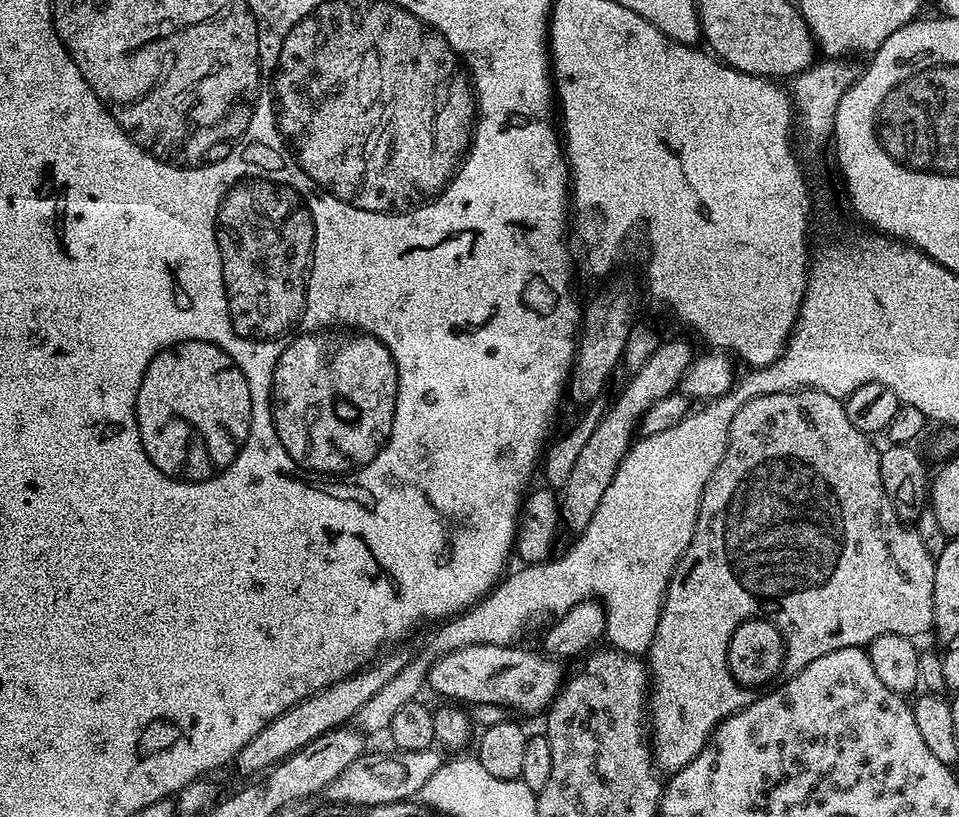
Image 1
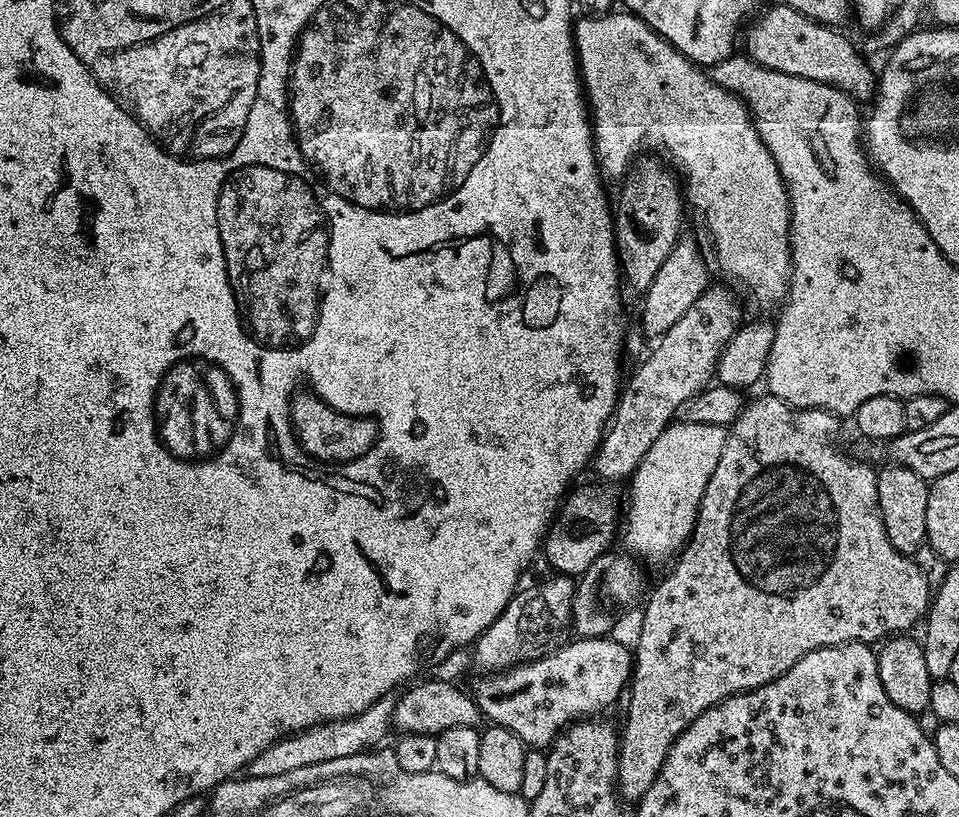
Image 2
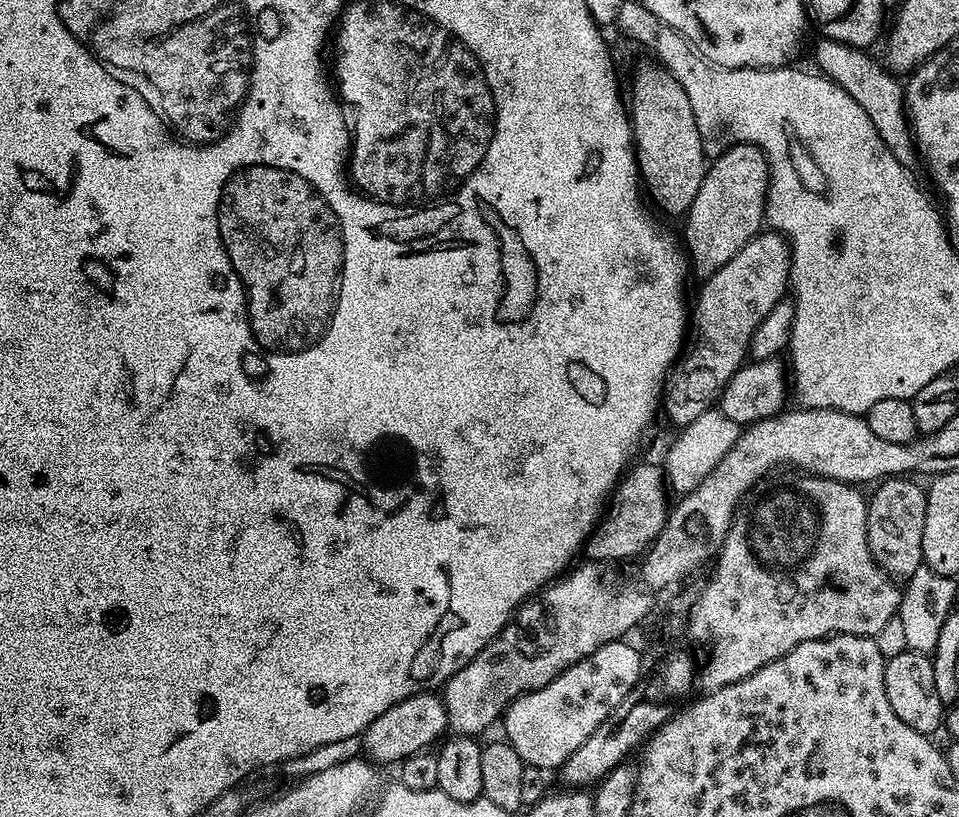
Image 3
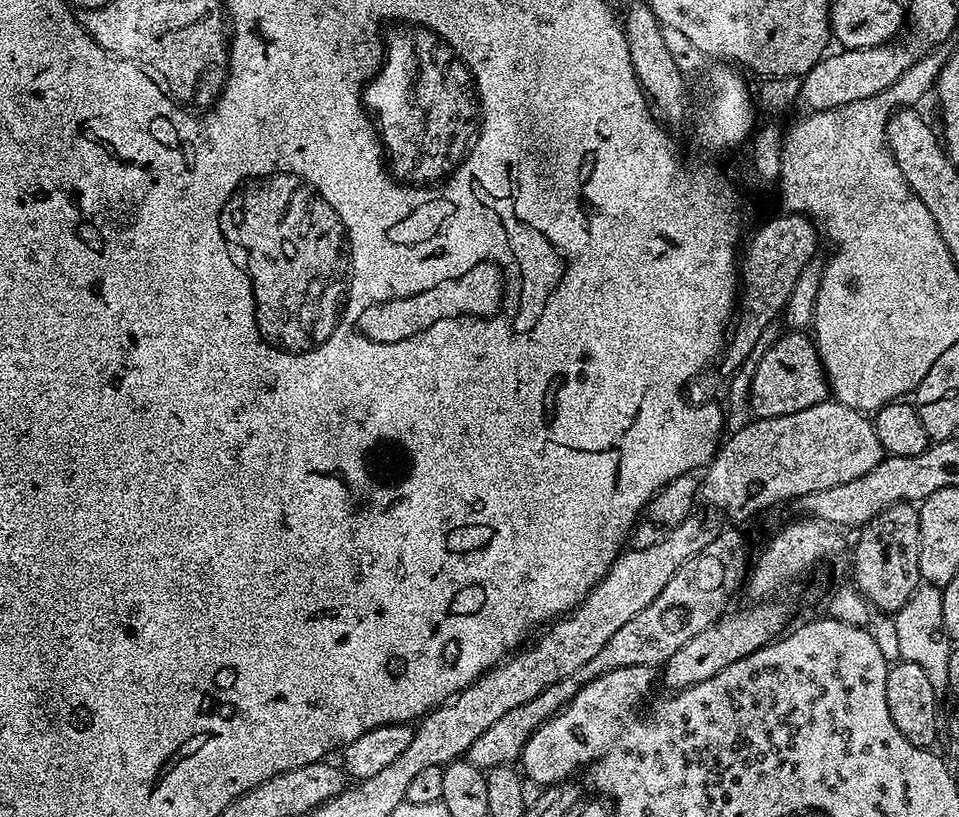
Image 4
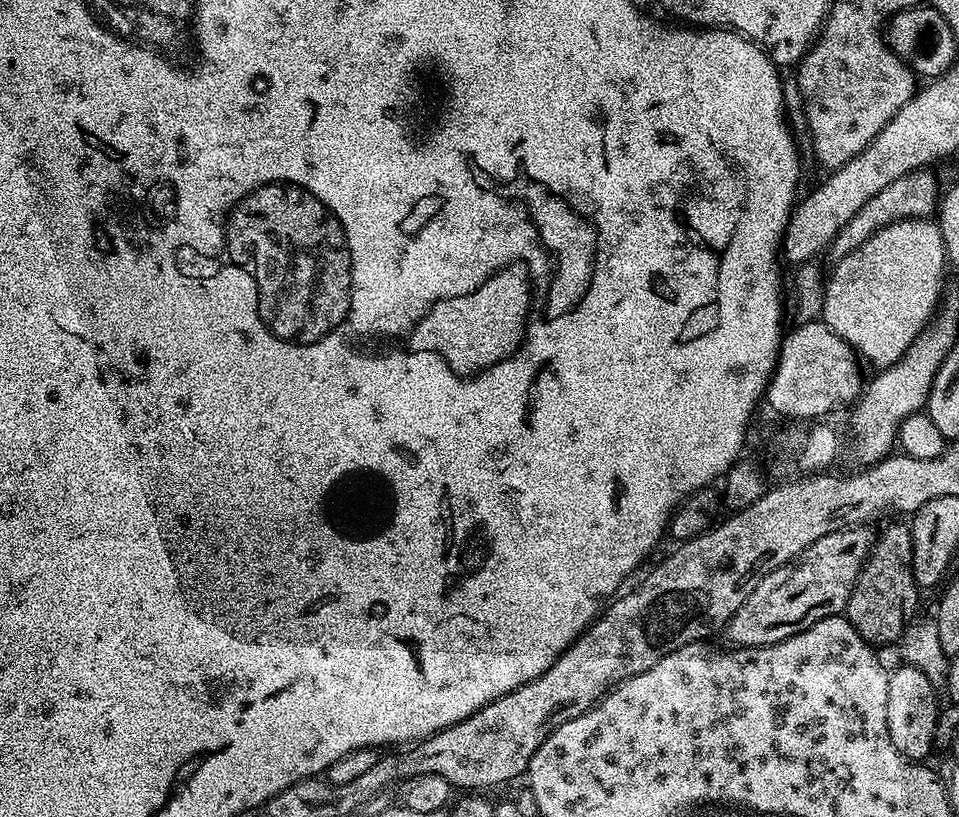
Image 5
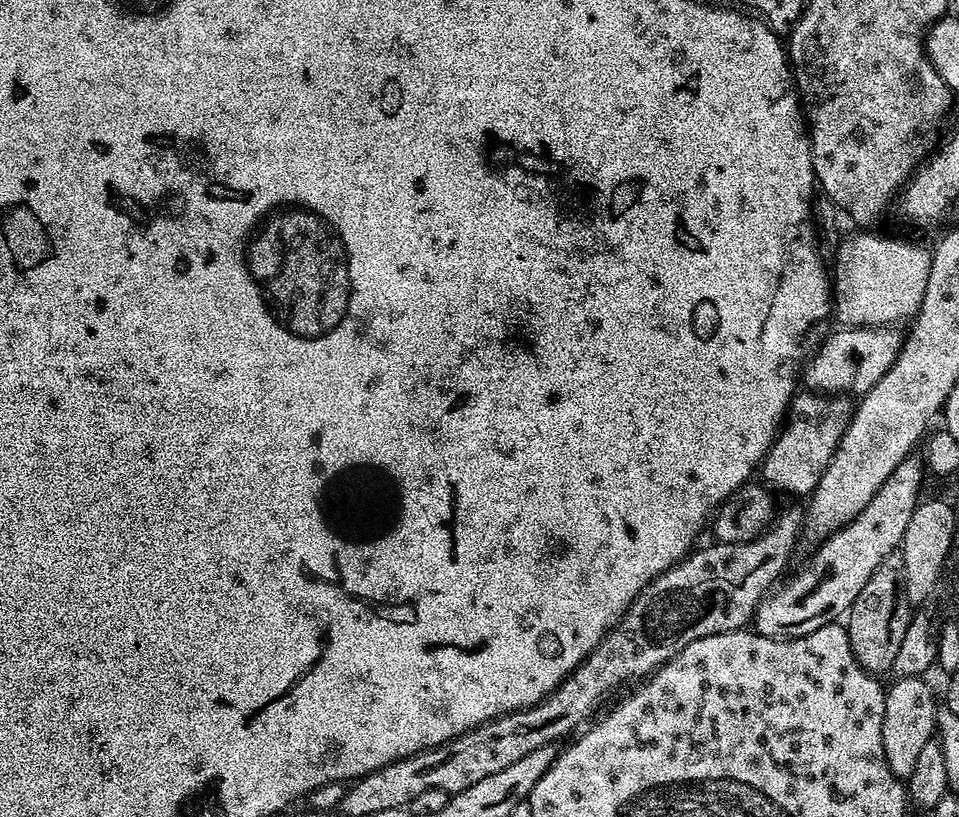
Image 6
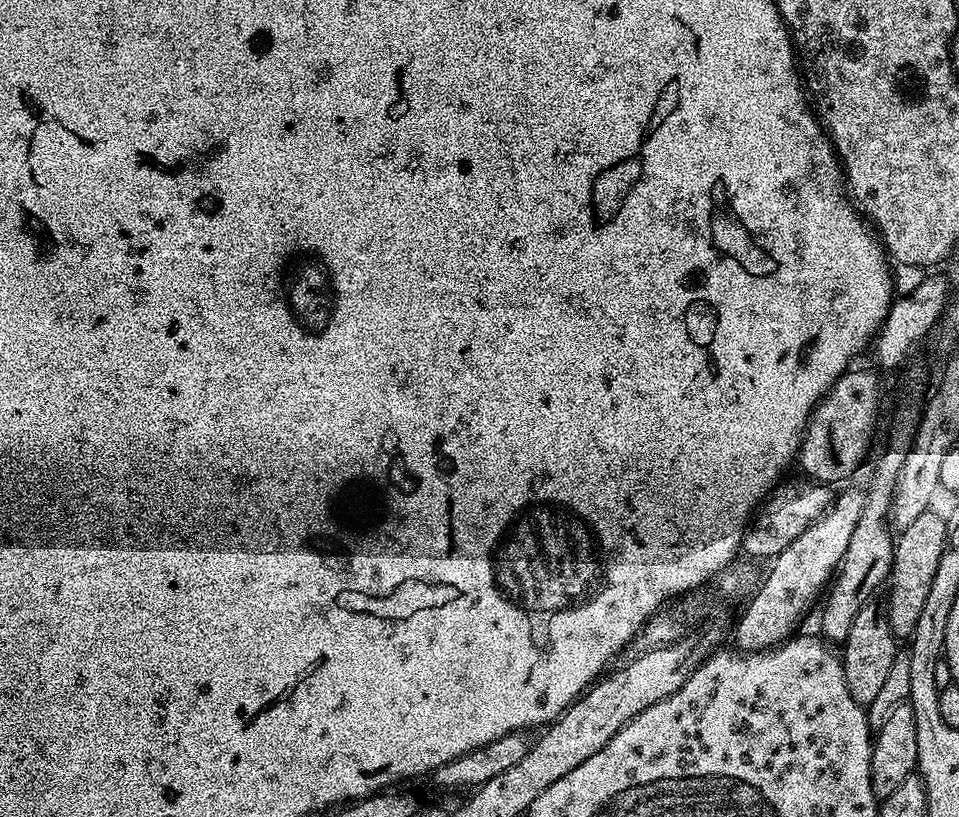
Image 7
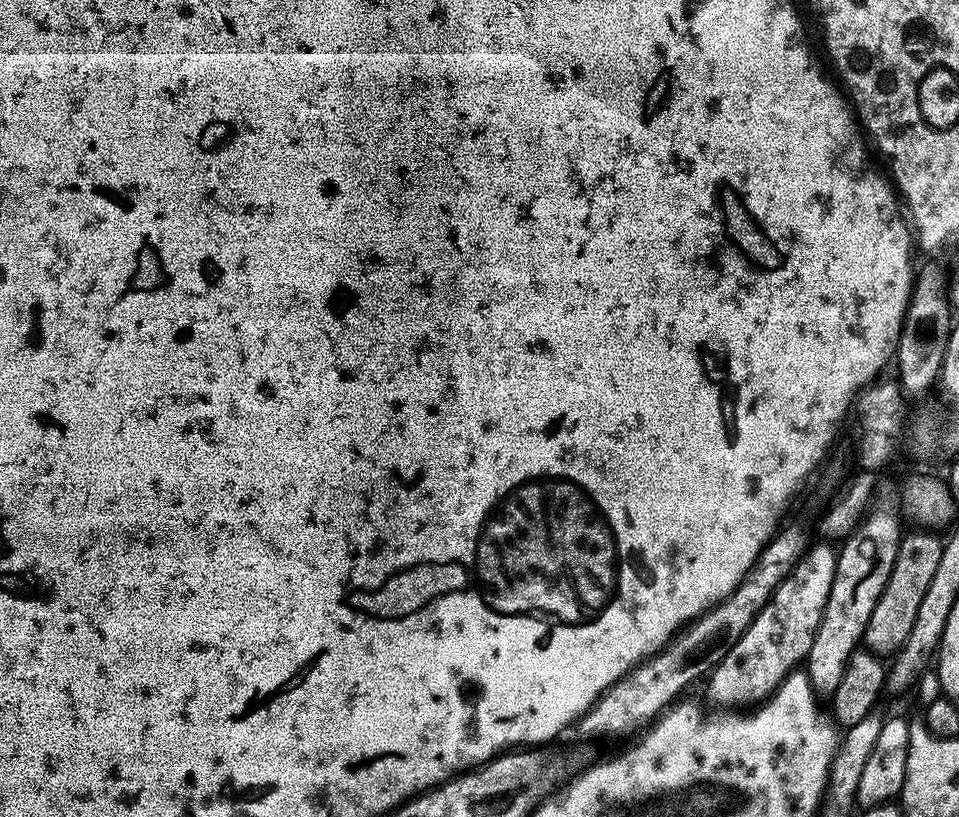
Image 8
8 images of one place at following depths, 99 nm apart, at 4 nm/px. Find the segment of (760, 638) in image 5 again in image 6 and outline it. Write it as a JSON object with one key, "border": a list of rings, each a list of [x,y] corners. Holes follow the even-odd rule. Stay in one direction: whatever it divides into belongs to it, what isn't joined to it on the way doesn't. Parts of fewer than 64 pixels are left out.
{"border":[[[907,456],[894,474],[882,482],[882,490],[870,498],[866,510],[859,512],[846,527],[823,541],[817,547],[820,549],[813,554],[812,561],[797,576],[789,575],[756,605],[756,633],[775,640],[790,640],[793,636],[805,636],[847,617],[854,598],[862,594],[862,586],[870,582],[870,574],[878,570],[882,558],[897,551],[904,543],[906,526],[910,526],[910,517],[922,502],[920,487],[924,484],[926,464],[918,456]]]}

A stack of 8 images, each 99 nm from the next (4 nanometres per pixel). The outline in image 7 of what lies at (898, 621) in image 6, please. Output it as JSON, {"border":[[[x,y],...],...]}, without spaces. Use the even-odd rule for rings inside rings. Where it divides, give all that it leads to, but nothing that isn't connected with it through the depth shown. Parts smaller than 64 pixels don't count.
{"border":[[[869,602],[858,610],[854,618],[854,626],[850,626],[850,634],[842,641],[842,659],[846,686],[850,686],[850,694],[862,705],[869,706],[881,693],[882,686],[889,677],[890,668],[898,662],[896,656],[898,637],[892,631],[892,623],[888,621],[887,611],[876,602]]]}

